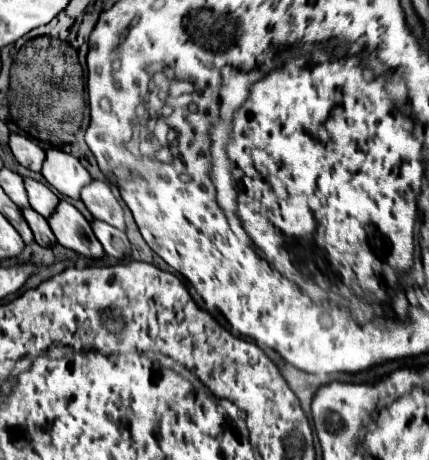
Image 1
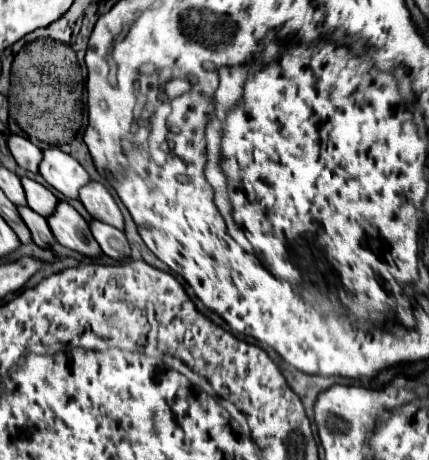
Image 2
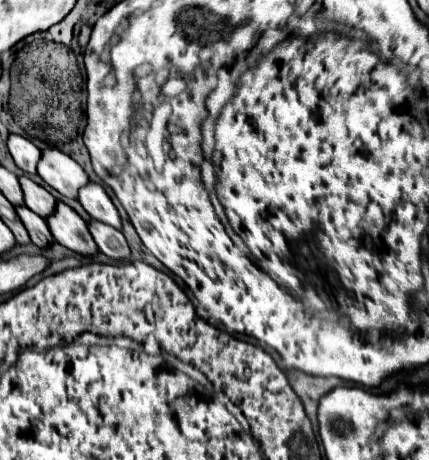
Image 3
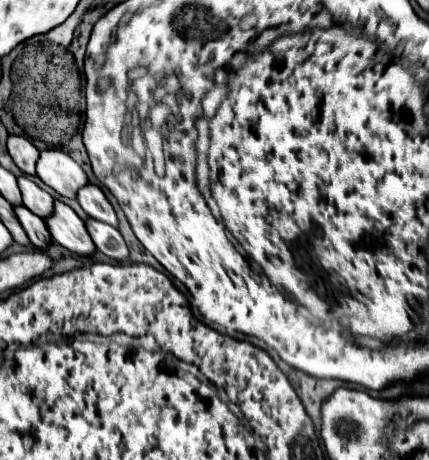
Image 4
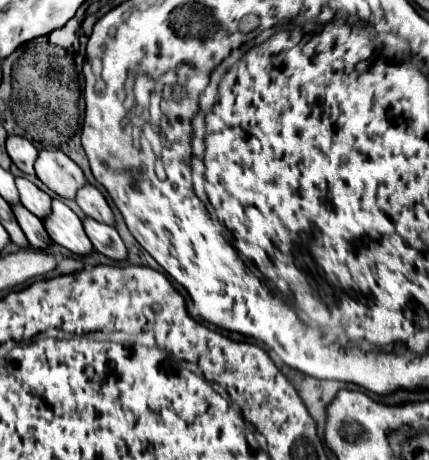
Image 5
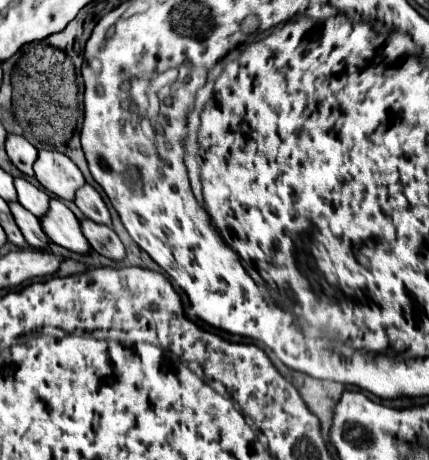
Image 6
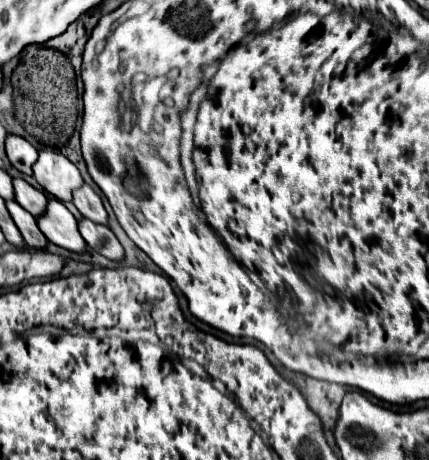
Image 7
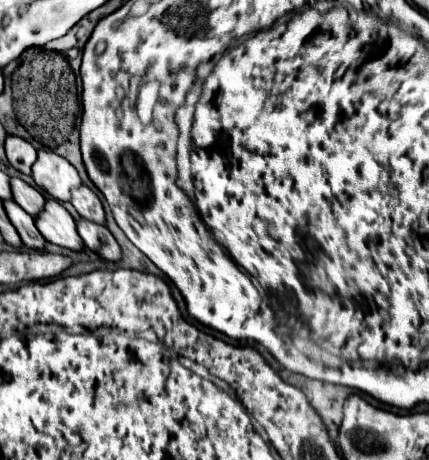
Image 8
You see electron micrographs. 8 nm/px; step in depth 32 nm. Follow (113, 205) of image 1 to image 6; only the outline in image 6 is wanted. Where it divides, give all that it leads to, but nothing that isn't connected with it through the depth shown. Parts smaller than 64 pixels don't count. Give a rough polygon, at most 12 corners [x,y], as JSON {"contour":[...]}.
{"contour":[[90,184],[74,204],[86,218],[110,226],[110,212]]}

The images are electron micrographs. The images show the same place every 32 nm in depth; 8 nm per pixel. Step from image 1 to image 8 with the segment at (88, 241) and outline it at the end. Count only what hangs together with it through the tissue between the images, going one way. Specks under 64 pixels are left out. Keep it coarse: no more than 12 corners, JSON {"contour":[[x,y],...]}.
{"contour":[[46,200],[36,216],[44,240],[80,252],[76,222],[68,210]]}

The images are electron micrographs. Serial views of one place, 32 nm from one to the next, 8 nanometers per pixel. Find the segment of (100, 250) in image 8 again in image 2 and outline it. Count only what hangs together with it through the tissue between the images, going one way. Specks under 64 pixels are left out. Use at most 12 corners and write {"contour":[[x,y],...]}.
{"contour":[[98,220],[90,230],[106,256],[130,258],[122,230]]}

